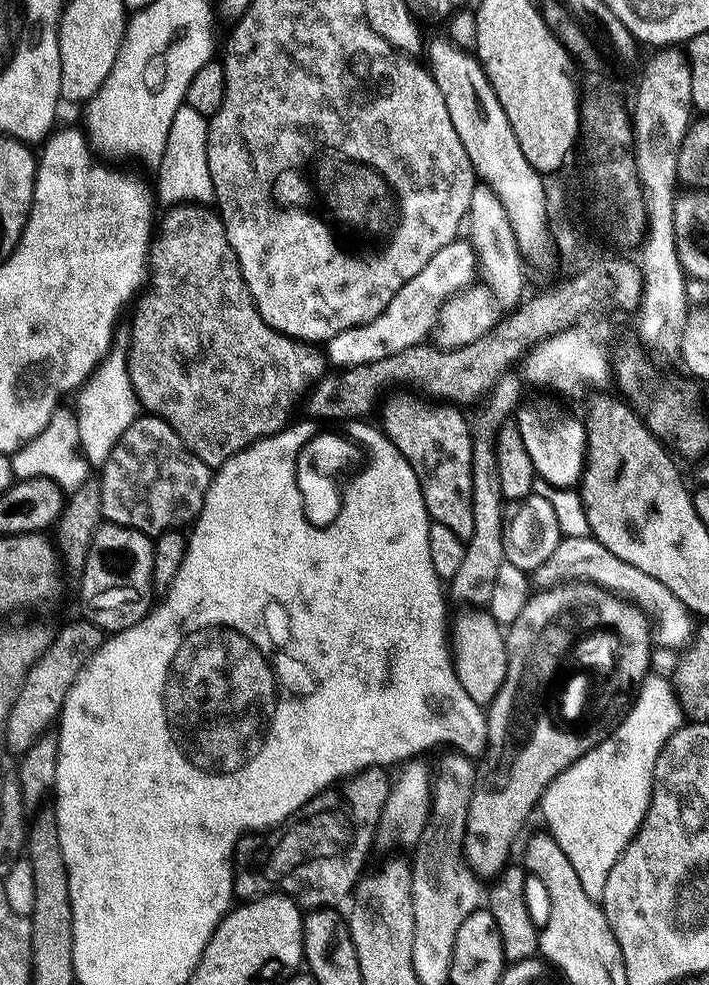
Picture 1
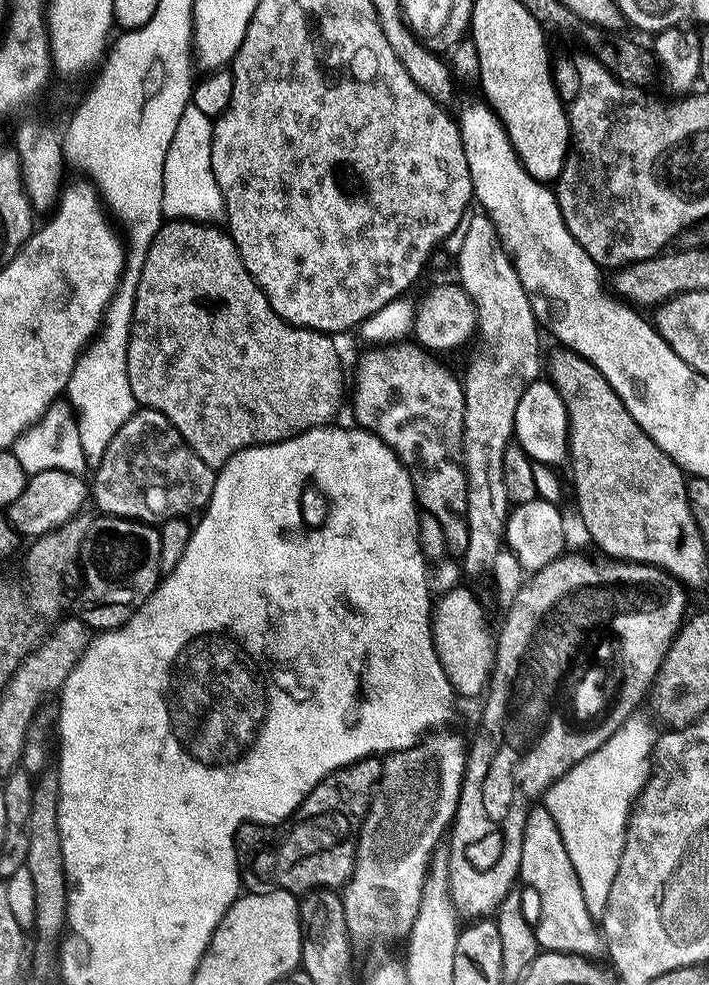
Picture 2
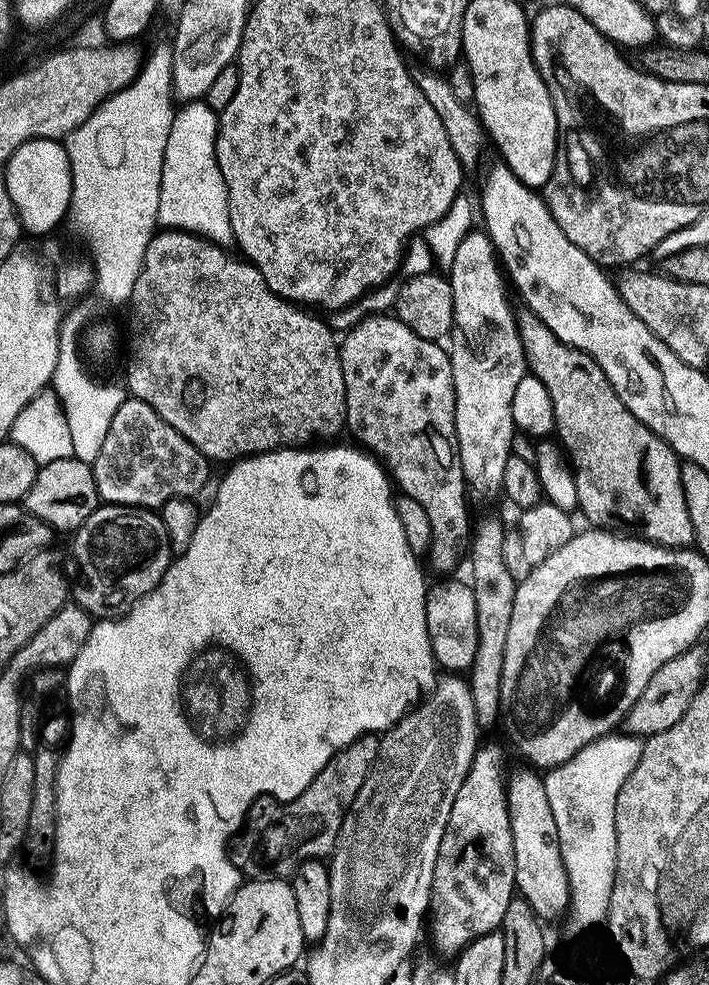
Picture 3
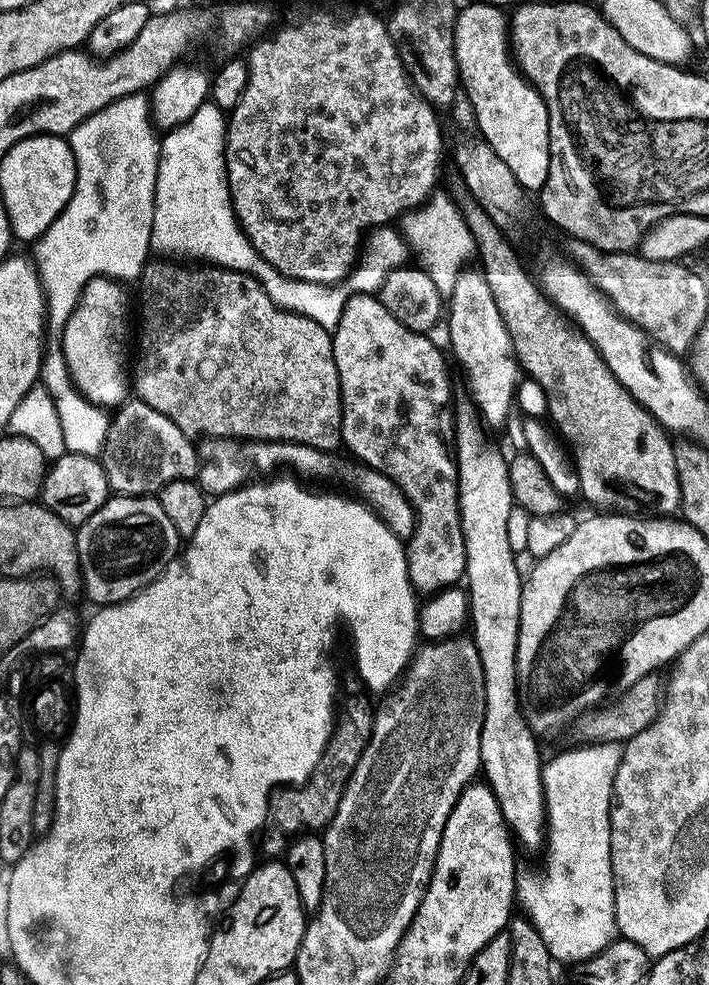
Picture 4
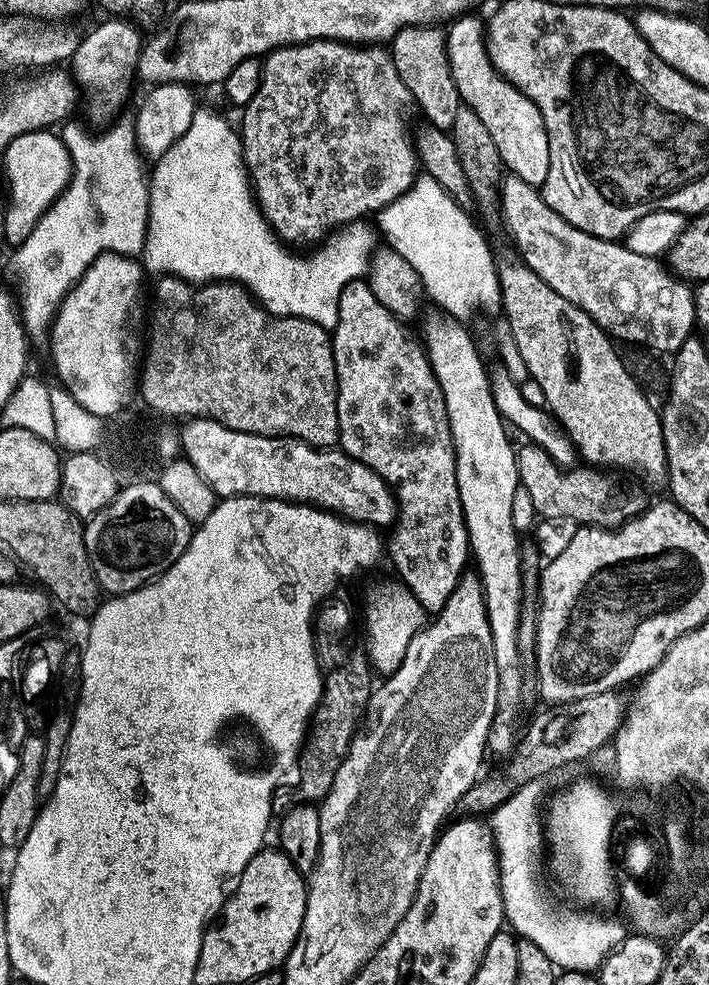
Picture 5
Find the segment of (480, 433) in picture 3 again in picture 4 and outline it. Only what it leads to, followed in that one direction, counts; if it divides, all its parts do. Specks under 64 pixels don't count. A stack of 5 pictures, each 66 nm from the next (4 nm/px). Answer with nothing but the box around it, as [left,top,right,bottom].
[446,270,522,429]

